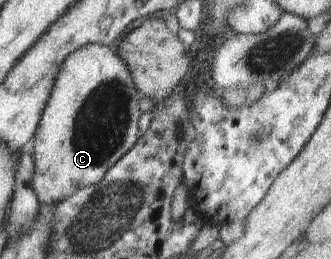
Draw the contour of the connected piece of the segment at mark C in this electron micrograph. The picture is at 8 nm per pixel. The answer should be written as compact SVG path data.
M87 44L64 59L32 140L34 174L31 185L40 207L41 204L57 205L78 190L98 184L102 176L136 144L139 137L138 122L142 114L138 104L142 98L128 67L114 46Z

